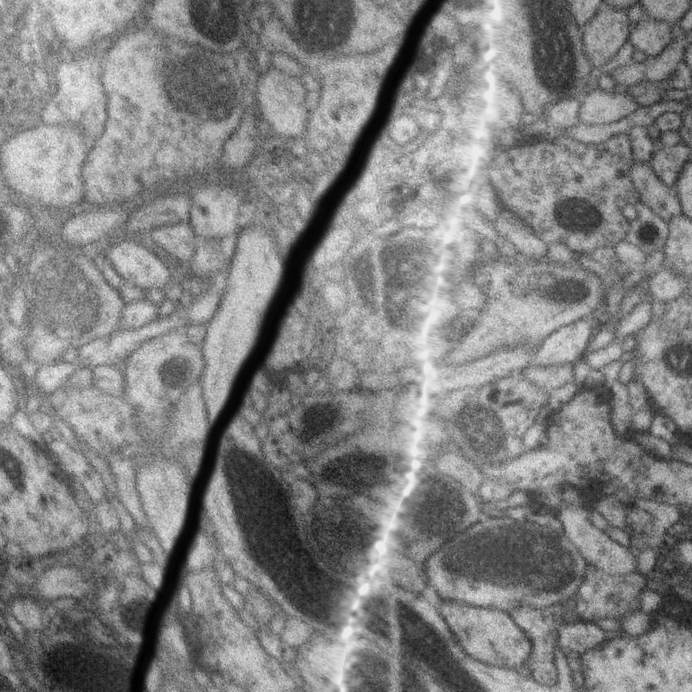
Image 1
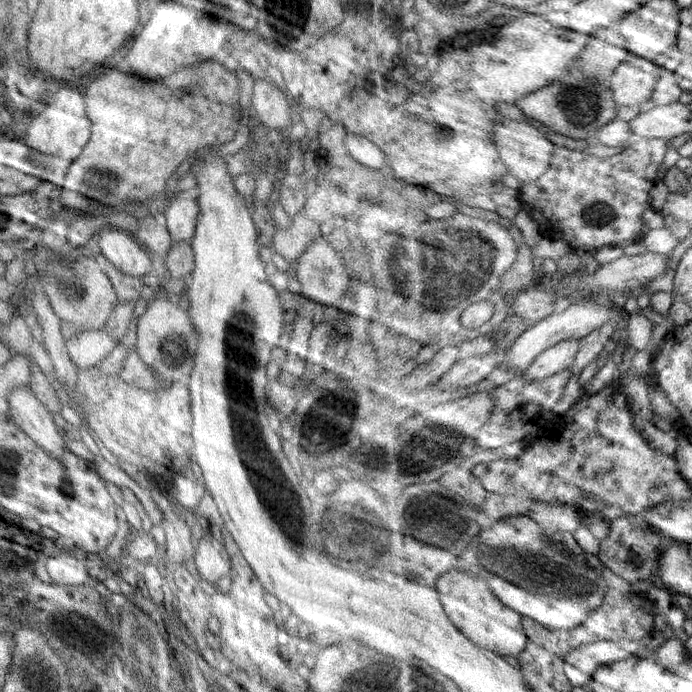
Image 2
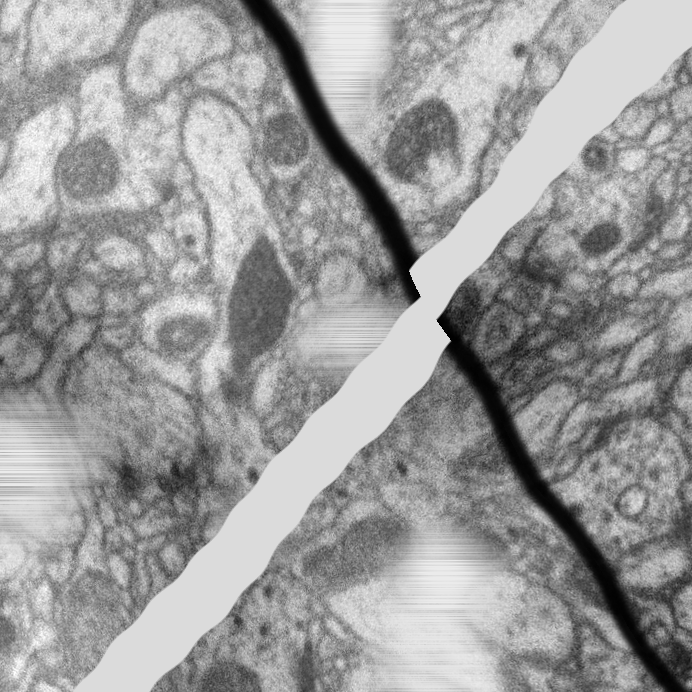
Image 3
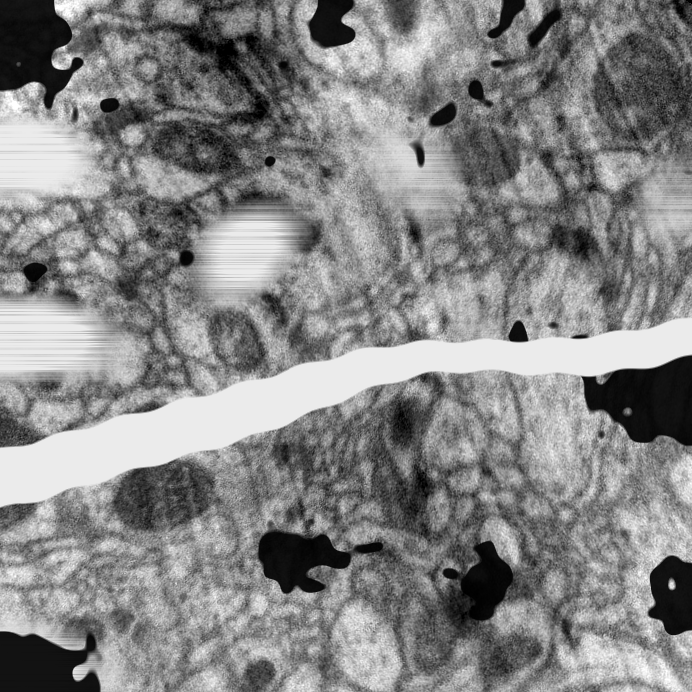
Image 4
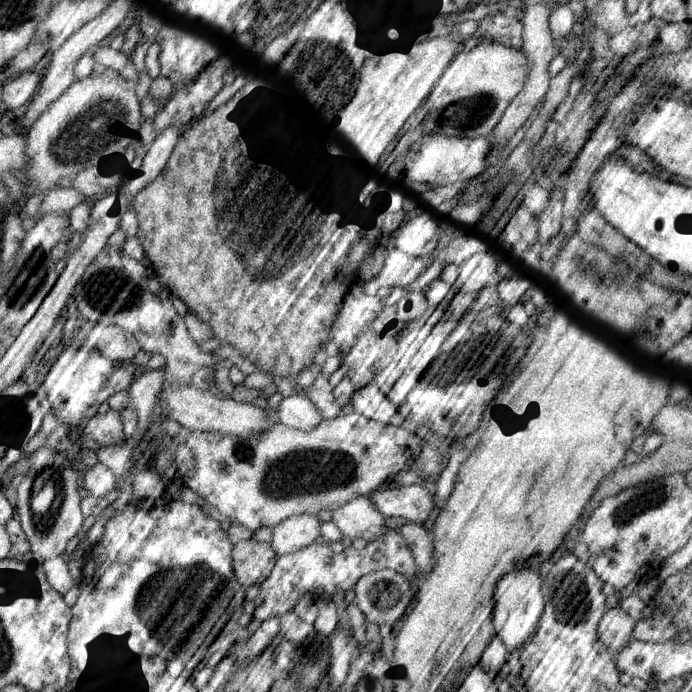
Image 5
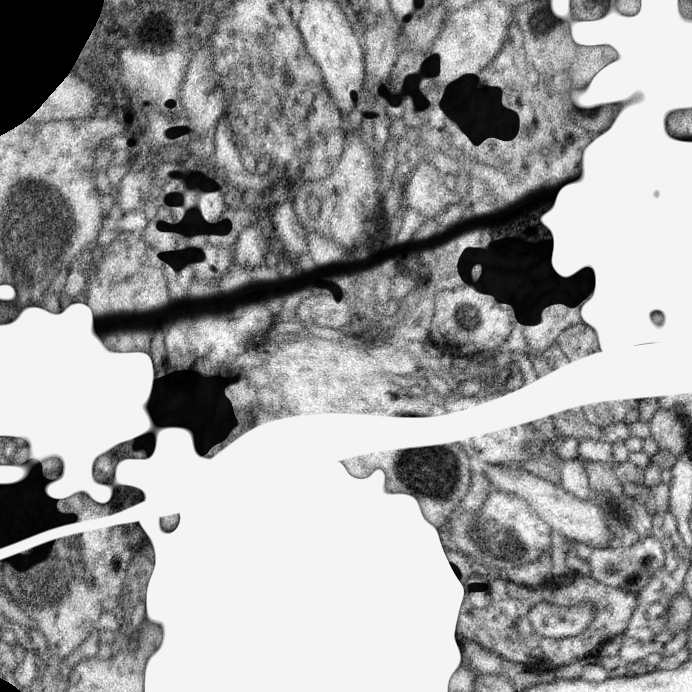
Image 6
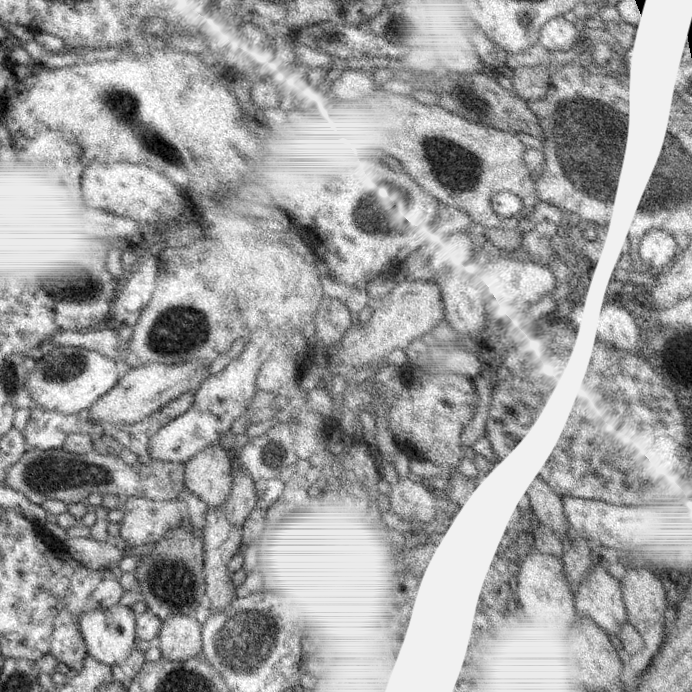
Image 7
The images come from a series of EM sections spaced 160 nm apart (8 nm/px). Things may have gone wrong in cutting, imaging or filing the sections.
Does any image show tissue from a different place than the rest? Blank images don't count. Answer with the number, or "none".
5

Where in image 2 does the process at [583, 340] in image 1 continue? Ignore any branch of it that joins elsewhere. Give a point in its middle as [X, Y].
[562, 357]

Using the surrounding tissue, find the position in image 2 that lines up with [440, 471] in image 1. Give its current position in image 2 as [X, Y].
[439, 477]

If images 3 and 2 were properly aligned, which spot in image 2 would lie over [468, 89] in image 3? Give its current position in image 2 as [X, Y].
[483, 99]

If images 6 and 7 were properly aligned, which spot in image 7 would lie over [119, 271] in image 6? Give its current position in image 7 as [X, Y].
[528, 198]

